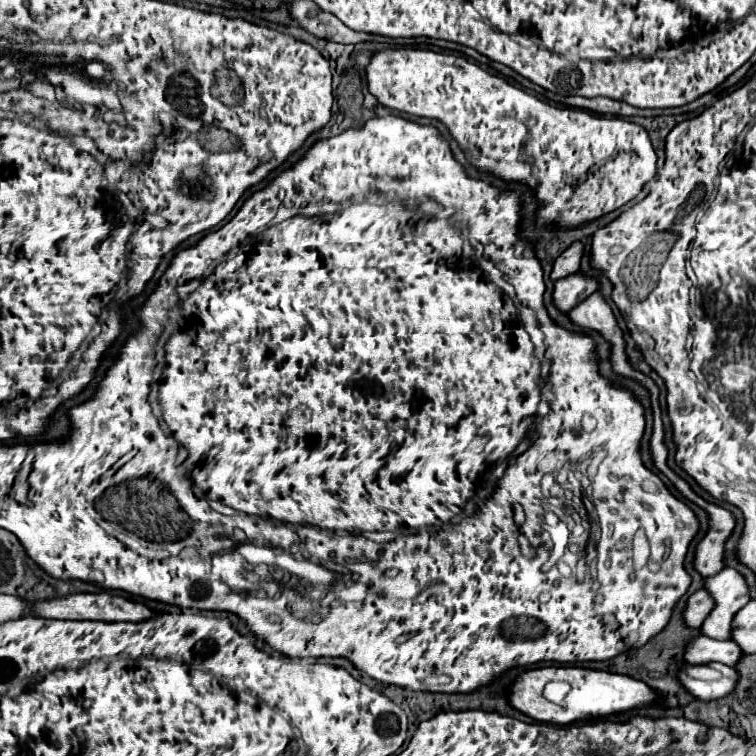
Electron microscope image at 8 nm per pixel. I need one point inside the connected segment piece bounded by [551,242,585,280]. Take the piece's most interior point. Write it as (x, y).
(567, 263)

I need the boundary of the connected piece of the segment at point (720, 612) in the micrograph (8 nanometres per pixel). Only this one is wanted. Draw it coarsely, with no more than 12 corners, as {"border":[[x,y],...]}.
{"border":[[723,568],[705,580],[715,608],[701,632],[731,640],[735,614],[751,600],[743,574]]}

